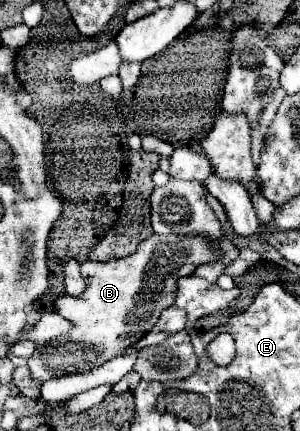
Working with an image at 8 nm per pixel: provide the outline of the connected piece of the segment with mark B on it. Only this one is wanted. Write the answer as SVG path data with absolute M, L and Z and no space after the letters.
M206 195L208 204L212 206L216 218L220 220L224 236L212 244L208 236L150 236L142 240L138 252L126 258L116 258L108 262L86 262L82 266L82 276L88 284L86 292L80 298L62 296L56 302L56 310L74 324L74 330L68 336L54 340L50 346L40 348L28 362L28 368L38 382L46 382L54 376L74 374L88 370L92 366L100 366L106 360L112 360L126 346L140 340L152 324L160 318L160 312L174 304L178 292L178 278L190 276L198 264L208 264L222 258L222 242L230 240L238 250L242 248L238 242L242 236L232 232L228 224L228 214L224 206L214 196Z

